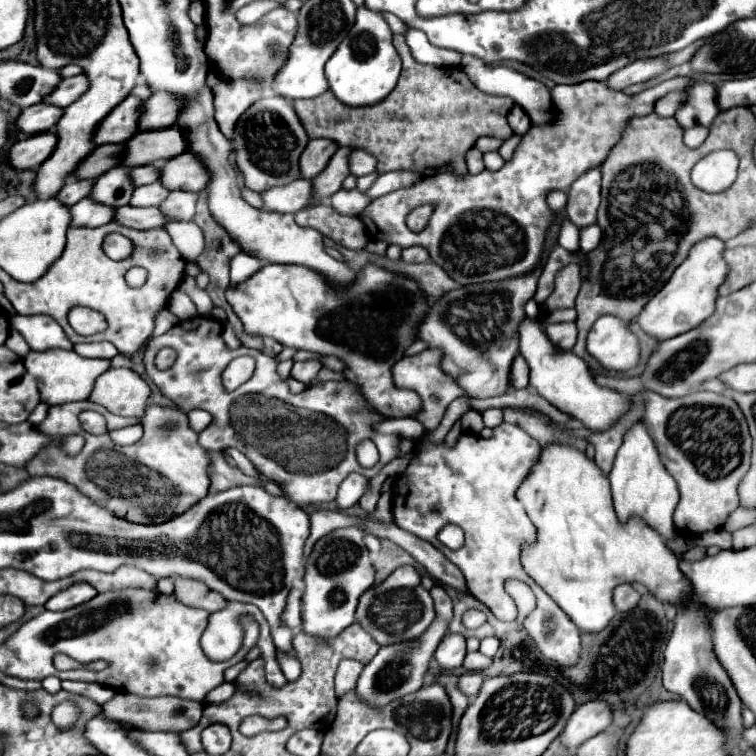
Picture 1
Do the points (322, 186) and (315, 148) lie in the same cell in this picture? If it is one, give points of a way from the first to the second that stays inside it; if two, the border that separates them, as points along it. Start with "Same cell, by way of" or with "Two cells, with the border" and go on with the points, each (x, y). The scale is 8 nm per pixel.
Two cells, with the border (311, 180), (327, 167), (331, 157), (333, 157), (339, 147)

